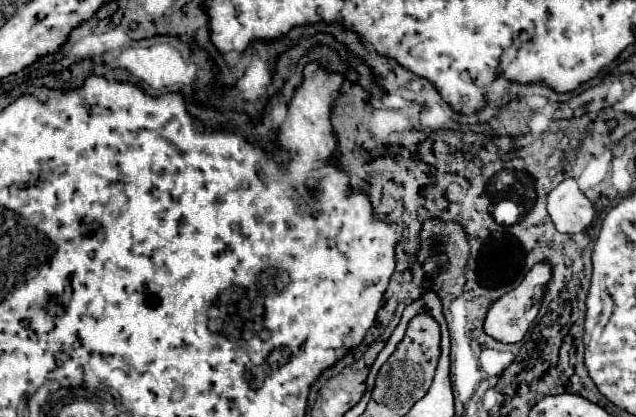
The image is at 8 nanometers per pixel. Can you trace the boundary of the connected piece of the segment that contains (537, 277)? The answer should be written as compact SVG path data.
M546 262L536 264L532 268L532 288L514 288L512 292L504 294L502 298L498 298L492 304L492 308L488 310L486 322L484 322L486 334L496 338L498 342L504 342L504 344L520 342L526 336L526 332L530 330L534 318L538 316L538 310L540 310L540 304L542 304L542 298L544 298L544 288L548 286L550 280L552 280L552 266L546 264Z

